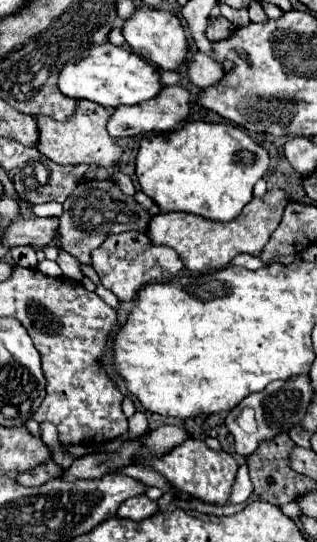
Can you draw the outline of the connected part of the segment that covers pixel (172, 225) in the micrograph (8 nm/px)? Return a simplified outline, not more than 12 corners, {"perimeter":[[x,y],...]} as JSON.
{"perimeter":[[271,188],[229,224],[161,212],[147,236],[191,272],[259,256],[291,198]]}

